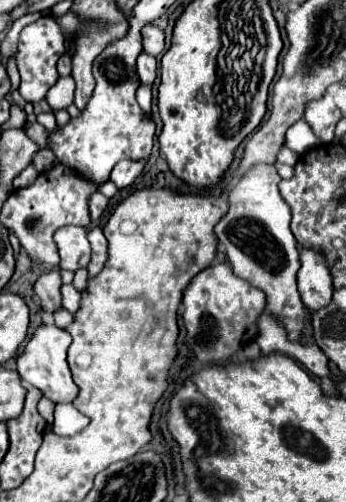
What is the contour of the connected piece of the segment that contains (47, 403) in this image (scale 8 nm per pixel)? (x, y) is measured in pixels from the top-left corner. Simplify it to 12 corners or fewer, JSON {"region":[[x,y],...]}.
{"region":[[42,397],[38,412],[48,425],[54,421],[55,404]]}

